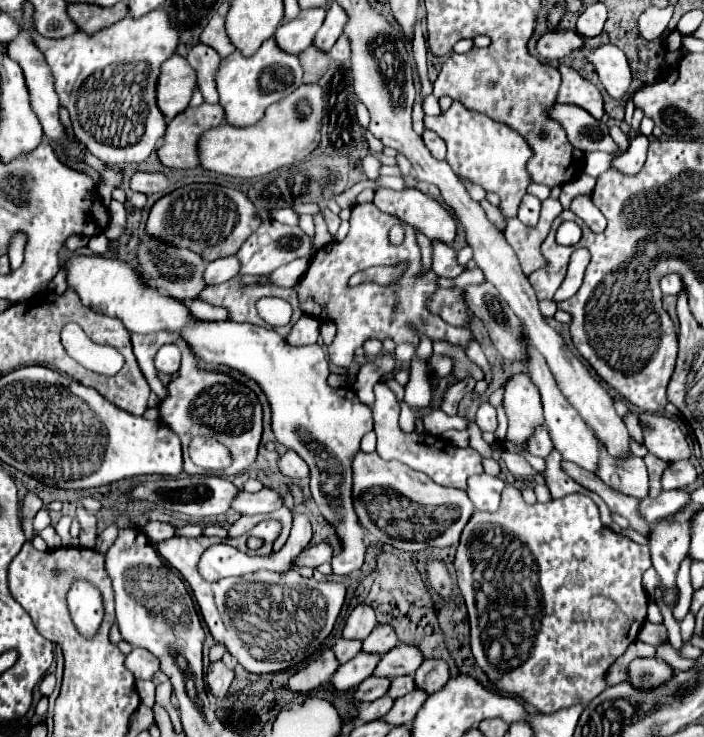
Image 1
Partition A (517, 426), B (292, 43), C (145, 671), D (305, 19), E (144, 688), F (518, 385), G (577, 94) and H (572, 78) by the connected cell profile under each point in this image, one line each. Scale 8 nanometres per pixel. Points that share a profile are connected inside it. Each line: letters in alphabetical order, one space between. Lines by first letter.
A F
B D
C
E
G H

